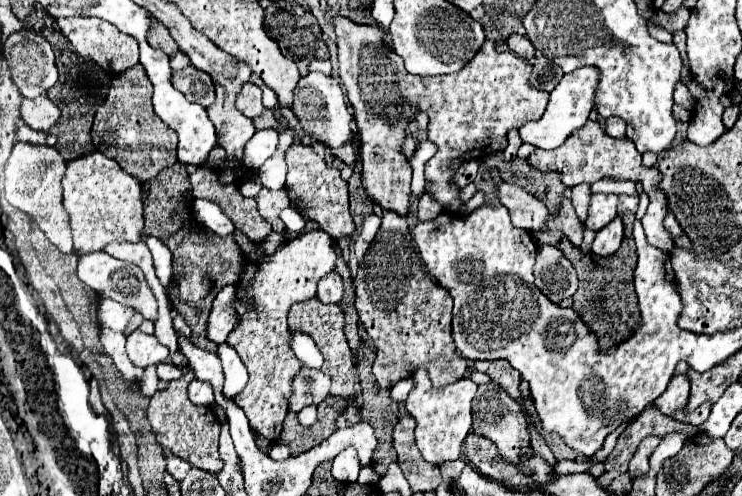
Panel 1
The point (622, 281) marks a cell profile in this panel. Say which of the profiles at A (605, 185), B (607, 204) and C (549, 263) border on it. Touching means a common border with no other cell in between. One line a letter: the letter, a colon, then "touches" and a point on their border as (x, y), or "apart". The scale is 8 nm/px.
A: touches (629, 195)
B: touches (617, 205)
C: touches (573, 266)

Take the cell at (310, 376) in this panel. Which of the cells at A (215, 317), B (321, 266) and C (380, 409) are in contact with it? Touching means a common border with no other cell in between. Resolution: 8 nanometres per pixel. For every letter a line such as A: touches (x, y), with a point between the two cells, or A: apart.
A: apart
B: touches (292, 388)
C: apart

